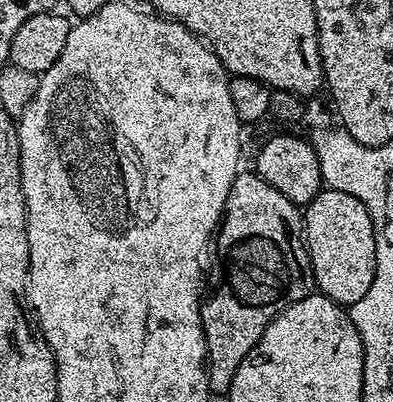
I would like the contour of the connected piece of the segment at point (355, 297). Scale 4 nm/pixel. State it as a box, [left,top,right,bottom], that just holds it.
[304,189,376,305]

